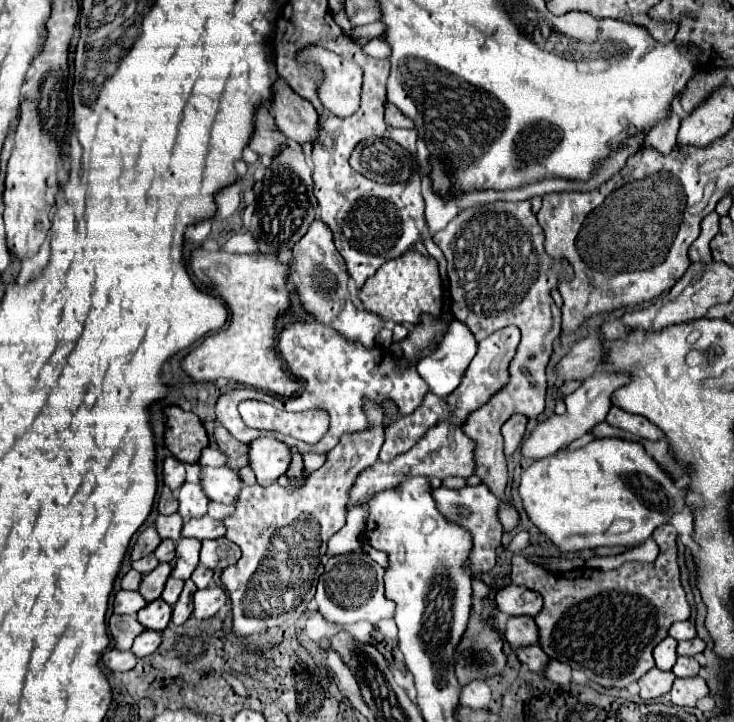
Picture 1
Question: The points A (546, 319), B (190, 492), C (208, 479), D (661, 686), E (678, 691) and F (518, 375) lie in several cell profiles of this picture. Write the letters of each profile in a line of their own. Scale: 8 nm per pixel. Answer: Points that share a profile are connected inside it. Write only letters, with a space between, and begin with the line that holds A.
A F
B
C
D
E

